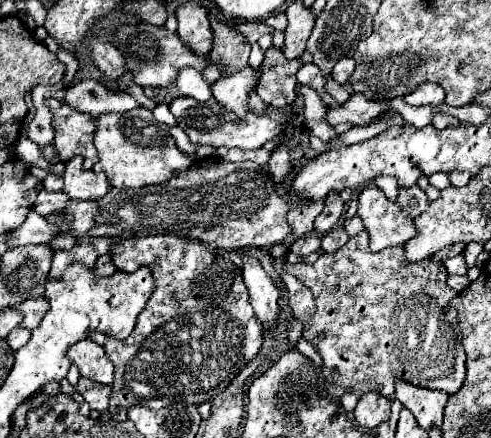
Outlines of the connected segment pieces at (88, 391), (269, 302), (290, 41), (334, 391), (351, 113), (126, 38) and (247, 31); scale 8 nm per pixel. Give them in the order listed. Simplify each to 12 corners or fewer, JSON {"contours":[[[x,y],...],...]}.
{"contours":[[[81,377],[77,389],[91,409],[109,407],[109,385]],[[243,255],[243,283],[265,331],[277,323],[279,289]],[[293,1],[285,13],[287,59],[305,51],[315,15],[301,1]],[[361,231],[315,265],[325,391],[457,393],[461,333],[423,323],[423,261]],[[353,95],[327,121],[369,125],[389,111],[391,101]],[[123,25],[115,43],[139,87],[171,87],[183,67],[209,57],[177,33]],[[263,21],[237,23],[237,29],[255,43],[261,35],[273,33]]]}

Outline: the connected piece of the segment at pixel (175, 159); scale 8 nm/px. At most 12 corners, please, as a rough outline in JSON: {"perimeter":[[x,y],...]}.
{"perimeter":[[135,107],[97,117],[95,172],[117,189],[165,183],[195,159]]}

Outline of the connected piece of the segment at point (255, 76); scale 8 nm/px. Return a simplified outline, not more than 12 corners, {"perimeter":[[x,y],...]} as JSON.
{"perimeter":[[245,67],[213,83],[213,97],[245,117],[261,69]]}

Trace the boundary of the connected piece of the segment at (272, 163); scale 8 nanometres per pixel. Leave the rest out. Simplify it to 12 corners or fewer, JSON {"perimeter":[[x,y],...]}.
{"perimeter":[[277,147],[269,159],[269,173],[283,183],[291,169],[289,149]]}

